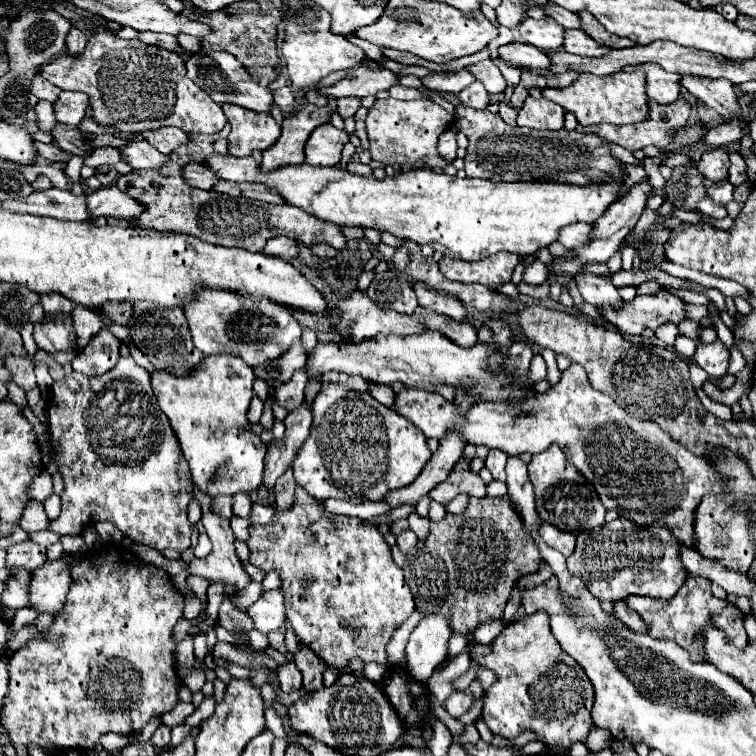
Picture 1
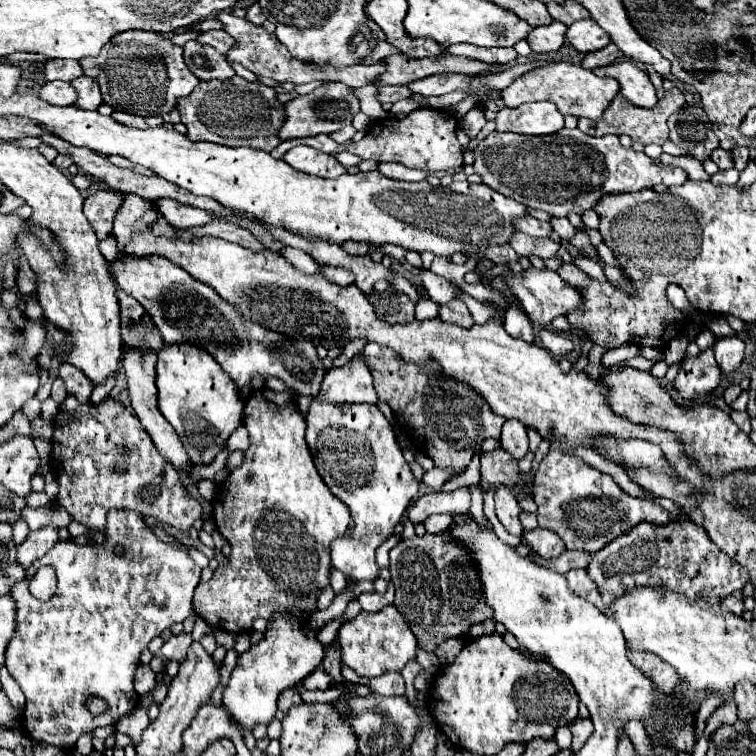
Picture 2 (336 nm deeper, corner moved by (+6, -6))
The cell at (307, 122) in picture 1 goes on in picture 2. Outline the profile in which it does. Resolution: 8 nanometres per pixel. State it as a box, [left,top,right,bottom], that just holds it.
[278,84,360,142]

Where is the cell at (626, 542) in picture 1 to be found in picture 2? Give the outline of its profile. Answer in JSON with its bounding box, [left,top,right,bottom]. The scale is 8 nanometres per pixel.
[586,522,748,606]

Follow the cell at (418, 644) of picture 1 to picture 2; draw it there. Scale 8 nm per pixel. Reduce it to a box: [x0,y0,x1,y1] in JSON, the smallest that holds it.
[338,604,418,678]

